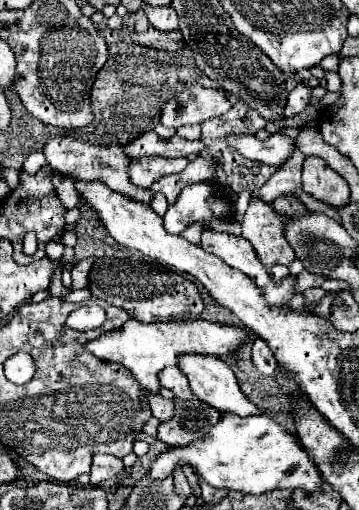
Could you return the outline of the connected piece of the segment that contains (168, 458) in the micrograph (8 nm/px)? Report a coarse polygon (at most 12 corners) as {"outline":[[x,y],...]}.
{"outline":[[224,416],[152,464],[188,462],[216,488],[262,494],[324,480],[268,416]]}

